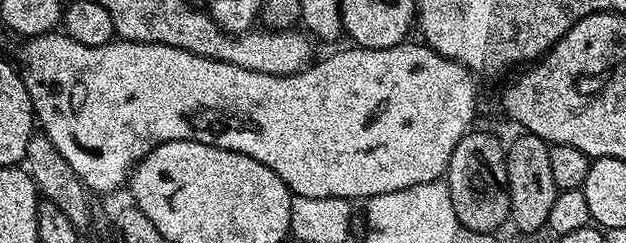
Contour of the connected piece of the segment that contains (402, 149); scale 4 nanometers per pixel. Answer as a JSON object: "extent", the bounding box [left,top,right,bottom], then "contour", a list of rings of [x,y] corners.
{"extent":[17,33,479,201],"contour":[[[48,33],[33,35],[19,51],[17,70],[23,76],[25,89],[29,89],[31,104],[42,134],[53,141],[57,153],[73,165],[73,173],[81,177],[88,192],[115,191],[126,184],[132,169],[144,159],[157,145],[168,143],[174,139],[192,139],[210,147],[220,147],[226,151],[245,153],[245,157],[253,157],[253,161],[261,161],[261,165],[269,165],[281,181],[290,189],[295,197],[333,197],[334,199],[350,199],[366,201],[381,193],[397,193],[397,189],[409,189],[409,185],[425,185],[425,181],[443,179],[447,166],[453,156],[453,149],[461,141],[463,135],[472,130],[475,119],[475,106],[479,103],[479,87],[476,76],[468,67],[463,67],[455,59],[446,59],[432,47],[422,42],[404,41],[389,49],[365,49],[347,45],[344,51],[335,51],[328,59],[312,62],[310,66],[297,75],[266,75],[249,69],[241,69],[241,65],[229,65],[225,61],[217,61],[209,57],[201,57],[189,53],[180,47],[157,45],[156,43],[128,43],[112,41],[105,45],[81,45],[81,41],[73,41],[65,33]]]}

